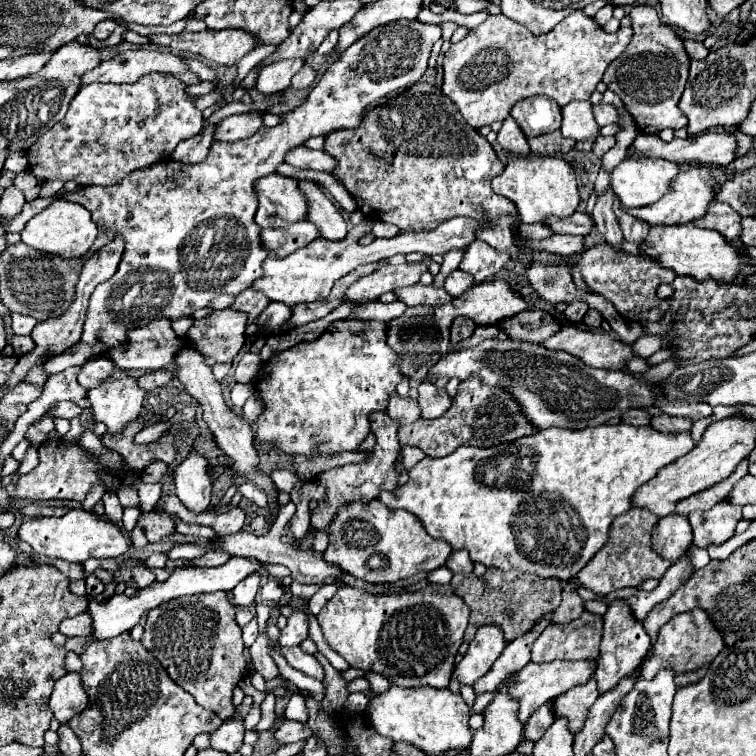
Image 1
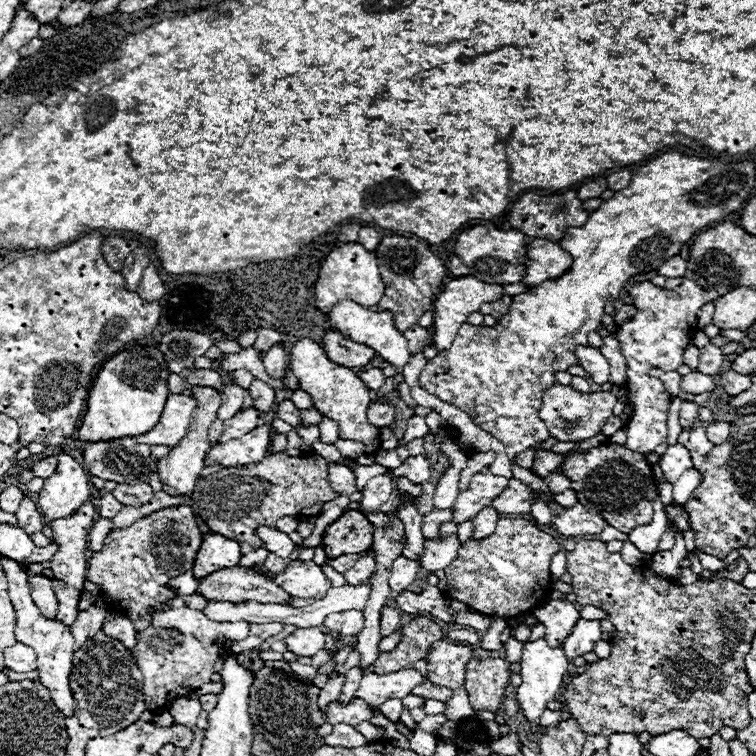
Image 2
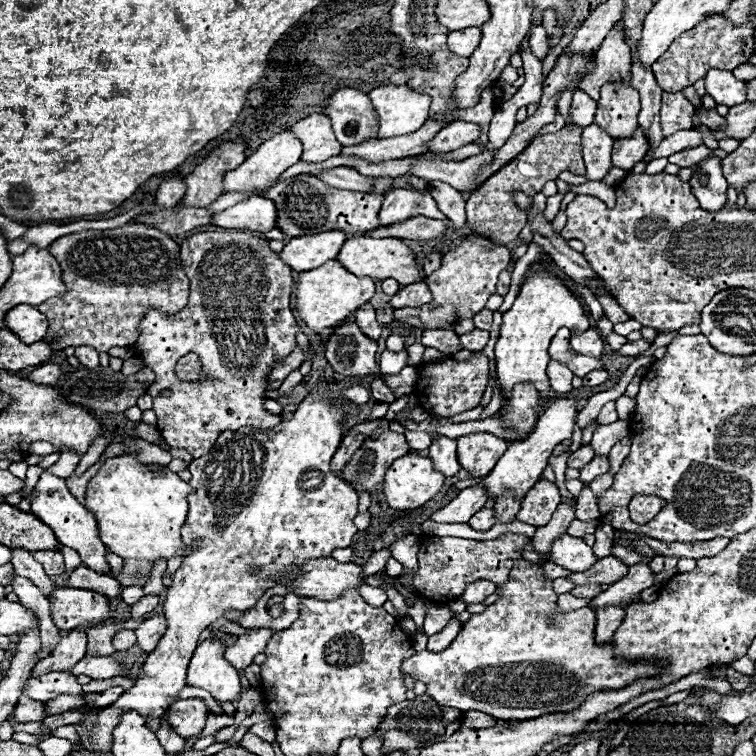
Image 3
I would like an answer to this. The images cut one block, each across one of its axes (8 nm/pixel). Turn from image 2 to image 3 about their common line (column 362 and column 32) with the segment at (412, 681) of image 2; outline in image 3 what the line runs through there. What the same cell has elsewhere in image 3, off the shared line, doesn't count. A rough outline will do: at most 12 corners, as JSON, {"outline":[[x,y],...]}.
{"outline":[[68,672],[28,678],[22,692],[36,702],[60,694],[78,696],[82,686]]}

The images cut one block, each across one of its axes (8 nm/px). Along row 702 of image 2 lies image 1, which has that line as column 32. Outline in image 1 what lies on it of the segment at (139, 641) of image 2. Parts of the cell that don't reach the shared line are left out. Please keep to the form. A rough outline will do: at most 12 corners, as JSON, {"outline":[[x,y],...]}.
{"outline":[[174,76],[88,84],[32,174],[108,186],[204,124]]}

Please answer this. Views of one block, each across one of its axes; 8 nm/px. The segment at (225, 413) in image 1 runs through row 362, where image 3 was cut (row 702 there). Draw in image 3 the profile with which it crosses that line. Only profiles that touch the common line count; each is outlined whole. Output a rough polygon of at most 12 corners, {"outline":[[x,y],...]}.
{"outline":[[202,698],[170,706],[168,722],[190,738],[204,730],[210,708]]}

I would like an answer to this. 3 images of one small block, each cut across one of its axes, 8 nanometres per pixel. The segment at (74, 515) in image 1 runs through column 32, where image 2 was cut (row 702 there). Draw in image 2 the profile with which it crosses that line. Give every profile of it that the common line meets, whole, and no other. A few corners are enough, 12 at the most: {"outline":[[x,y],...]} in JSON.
{"outline":[[526,642],[516,700],[540,726],[568,670],[562,650]]}

